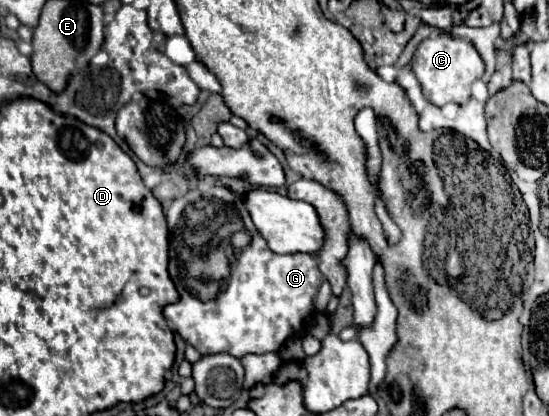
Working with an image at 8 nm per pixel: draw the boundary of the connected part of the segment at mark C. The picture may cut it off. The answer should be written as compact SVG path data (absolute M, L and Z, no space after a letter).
M445 33L421 41L421 45L413 55L411 67L421 85L423 97L437 107L443 107L445 103L469 101L473 81L481 79L485 73L485 65L477 49L467 39L451 39Z

